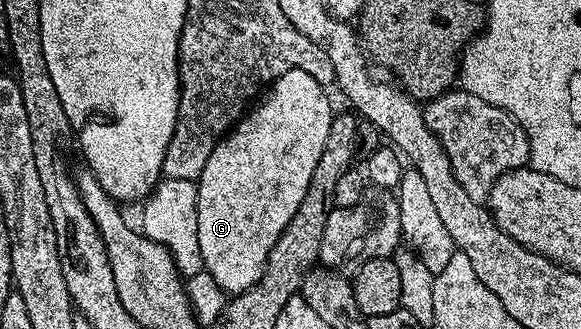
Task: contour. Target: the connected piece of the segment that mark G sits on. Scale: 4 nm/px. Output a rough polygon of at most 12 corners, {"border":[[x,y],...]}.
{"border":[[306,71],[274,80],[197,185],[205,271],[263,274],[327,146]]}

